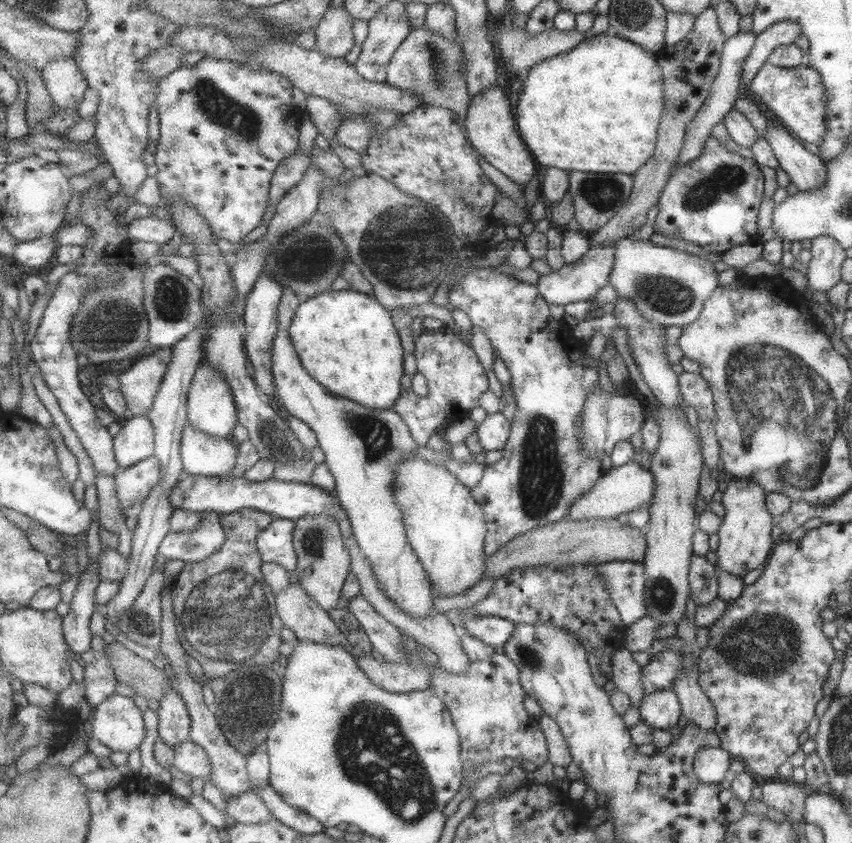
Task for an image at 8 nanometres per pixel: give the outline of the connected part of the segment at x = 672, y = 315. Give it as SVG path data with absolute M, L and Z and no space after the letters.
M625 237L615 241L615 257L608 284L615 290L615 299L631 300L653 326L682 327L697 318L703 302L719 285L717 277L719 274L713 268L713 263L697 255L656 246L649 239Z

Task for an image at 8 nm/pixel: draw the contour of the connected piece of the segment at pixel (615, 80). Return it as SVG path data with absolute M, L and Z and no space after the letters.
M589 34L579 46L536 64L523 78L524 89L516 105L521 137L543 166L633 175L653 156L655 132L665 105L661 79L655 53L621 36Z

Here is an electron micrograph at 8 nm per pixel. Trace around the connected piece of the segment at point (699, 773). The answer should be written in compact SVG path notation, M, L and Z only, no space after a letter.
M703 746L693 754L692 770L699 782L705 784L719 784L728 772L730 754L721 747Z

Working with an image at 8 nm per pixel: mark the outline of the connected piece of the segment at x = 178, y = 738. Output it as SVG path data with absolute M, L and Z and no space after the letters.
M167 689L165 697L159 703L161 740L175 748L192 738L192 714L177 689Z

